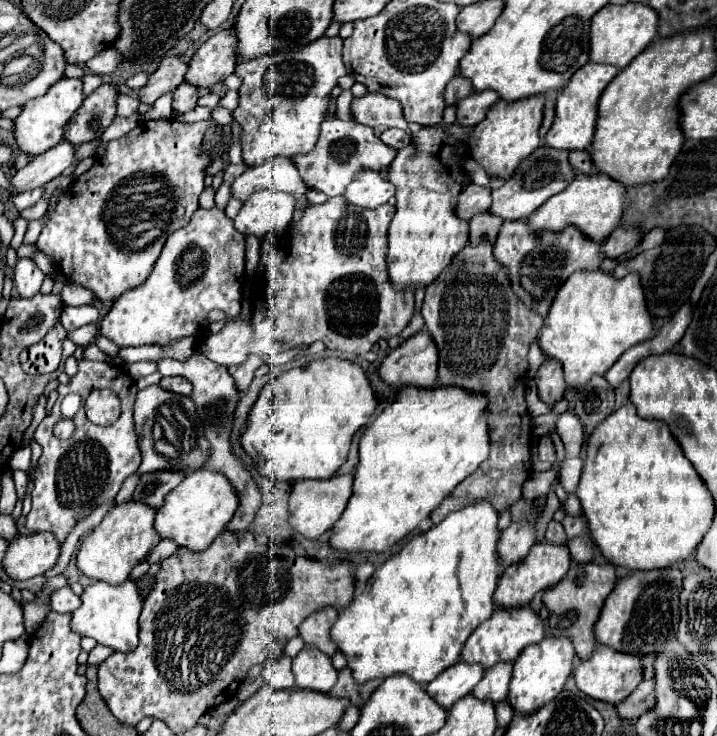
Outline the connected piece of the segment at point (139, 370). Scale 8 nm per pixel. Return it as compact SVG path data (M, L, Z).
M136 362L126 365L126 372L135 380L150 375L157 371L155 362Z

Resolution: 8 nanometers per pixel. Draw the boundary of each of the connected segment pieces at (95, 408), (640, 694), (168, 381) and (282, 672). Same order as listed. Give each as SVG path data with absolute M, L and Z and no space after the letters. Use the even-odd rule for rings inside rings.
M92 390L84 402L84 410L90 422L98 426L110 426L120 416L120 400L110 390Z
M644 680L630 696L626 696L626 700L622 700L622 704L616 704L616 712L622 720L634 720L652 706L654 706L654 682Z
M174 376L174 378L162 378L160 388L174 392L174 394L182 394L182 396L190 396L192 394L192 384L188 380L184 380L182 376Z
M280 656L274 662L266 662L264 664L264 672L260 674L260 678L252 684L248 684L252 688L252 692L260 686L272 686L272 688L292 688L294 686L294 676L292 676L292 668L290 668L290 658Z

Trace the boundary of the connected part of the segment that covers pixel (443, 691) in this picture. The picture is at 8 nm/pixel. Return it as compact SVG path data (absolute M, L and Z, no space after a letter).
M460 660L452 668L448 668L448 672L436 676L436 680L426 686L426 692L442 708L448 710L454 702L472 692L472 688L480 682L480 676L484 676L484 668L480 668L478 664L464 664Z

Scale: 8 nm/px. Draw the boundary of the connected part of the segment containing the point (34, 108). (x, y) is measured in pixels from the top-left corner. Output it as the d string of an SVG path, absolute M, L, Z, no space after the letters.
M60 78L58 82L52 84L52 88L48 88L44 96L28 100L22 106L22 112L14 120L14 128L12 128L18 148L28 156L38 156L48 148L54 148L58 142L62 142L62 134L64 134L62 128L72 118L72 114L80 108L82 100L84 100L82 80L76 78Z

